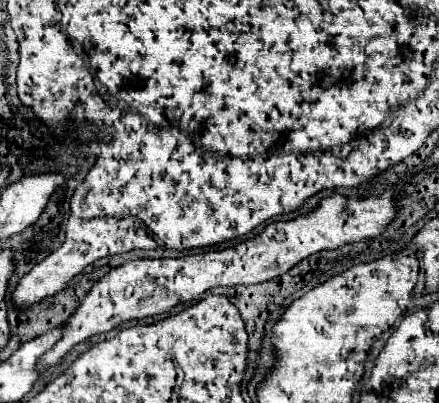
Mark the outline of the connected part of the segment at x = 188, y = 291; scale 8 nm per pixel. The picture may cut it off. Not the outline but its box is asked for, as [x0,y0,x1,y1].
[39,188,395,370]

